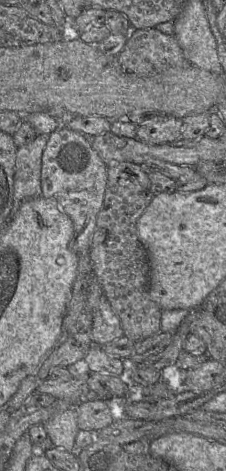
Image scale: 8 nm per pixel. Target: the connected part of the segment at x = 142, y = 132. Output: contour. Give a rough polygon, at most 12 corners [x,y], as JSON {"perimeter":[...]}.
{"perimeter":[[149,114],[137,139],[149,145],[182,138],[182,119]]}

